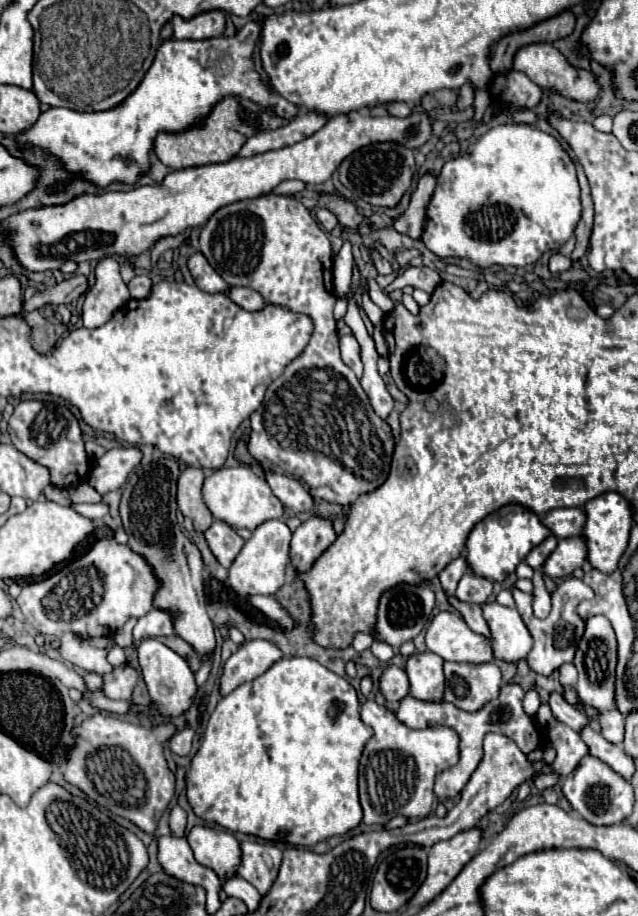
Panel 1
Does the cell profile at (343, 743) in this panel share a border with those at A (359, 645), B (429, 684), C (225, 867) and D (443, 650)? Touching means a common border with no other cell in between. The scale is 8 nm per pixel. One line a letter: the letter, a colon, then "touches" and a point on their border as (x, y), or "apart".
A: apart
B: apart
C: touches (227, 830)
D: apart

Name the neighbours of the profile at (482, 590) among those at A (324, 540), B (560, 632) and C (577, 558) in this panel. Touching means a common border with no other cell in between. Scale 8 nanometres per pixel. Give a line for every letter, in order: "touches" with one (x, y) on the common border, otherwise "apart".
A: apart
B: apart
C: apart

